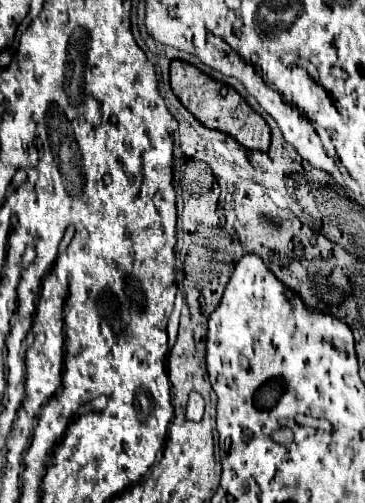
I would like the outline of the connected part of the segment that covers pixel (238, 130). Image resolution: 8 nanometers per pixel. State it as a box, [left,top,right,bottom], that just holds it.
[169,60,271,152]

